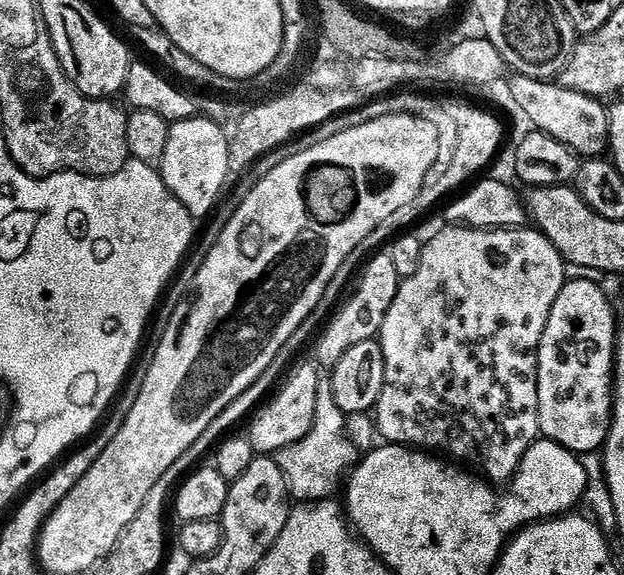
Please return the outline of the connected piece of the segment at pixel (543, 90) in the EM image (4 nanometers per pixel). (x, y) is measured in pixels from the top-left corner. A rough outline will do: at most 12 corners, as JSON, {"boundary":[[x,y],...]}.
{"boundary":[[513,74],[535,130],[582,157],[605,152],[608,113],[591,95]]}

